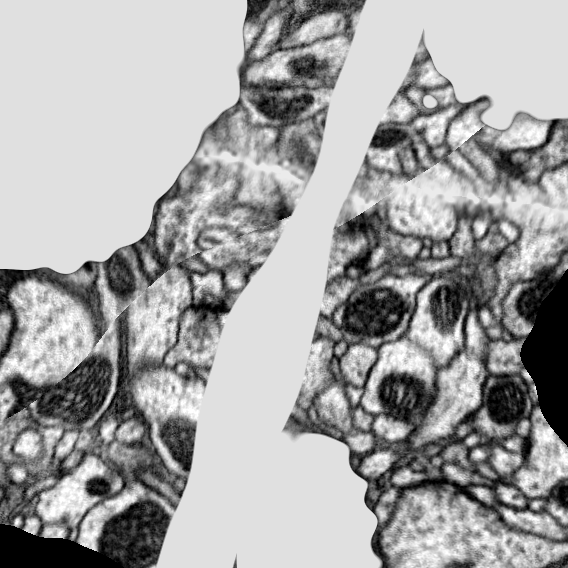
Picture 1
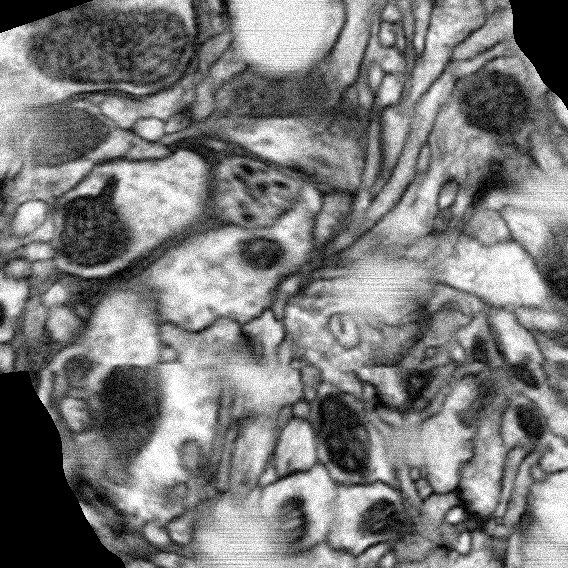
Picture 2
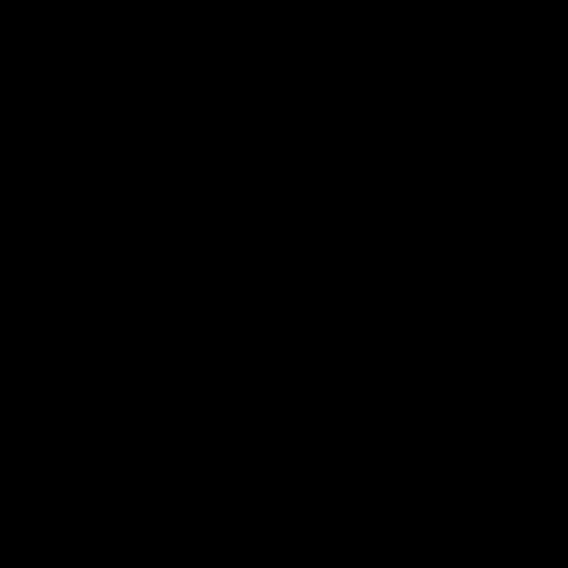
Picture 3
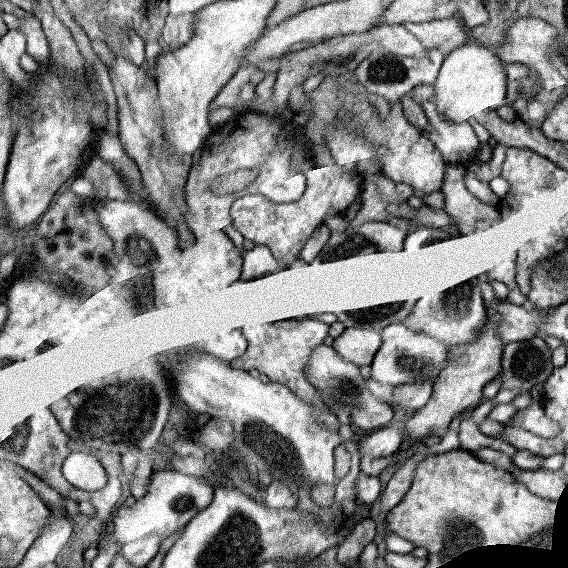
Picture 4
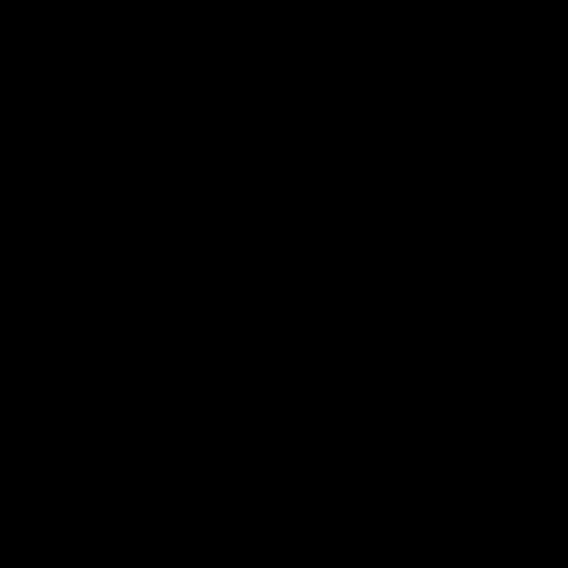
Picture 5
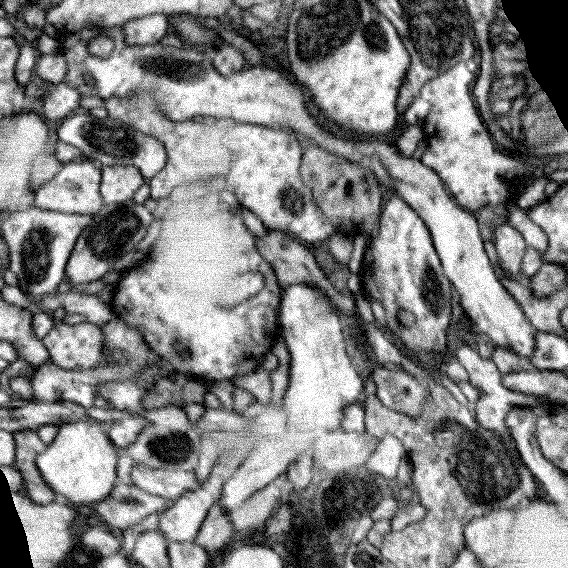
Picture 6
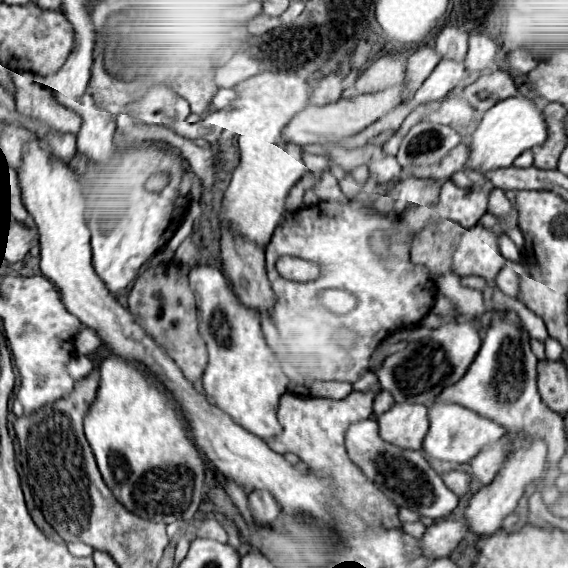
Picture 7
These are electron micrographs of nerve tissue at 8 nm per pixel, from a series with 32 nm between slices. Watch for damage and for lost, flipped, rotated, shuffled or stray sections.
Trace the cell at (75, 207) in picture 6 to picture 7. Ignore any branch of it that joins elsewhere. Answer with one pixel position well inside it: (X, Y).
(457, 435)

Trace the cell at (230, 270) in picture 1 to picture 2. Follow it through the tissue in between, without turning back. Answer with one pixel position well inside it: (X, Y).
(286, 351)

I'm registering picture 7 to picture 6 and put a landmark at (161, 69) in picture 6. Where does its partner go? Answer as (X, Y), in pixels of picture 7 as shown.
(330, 536)

